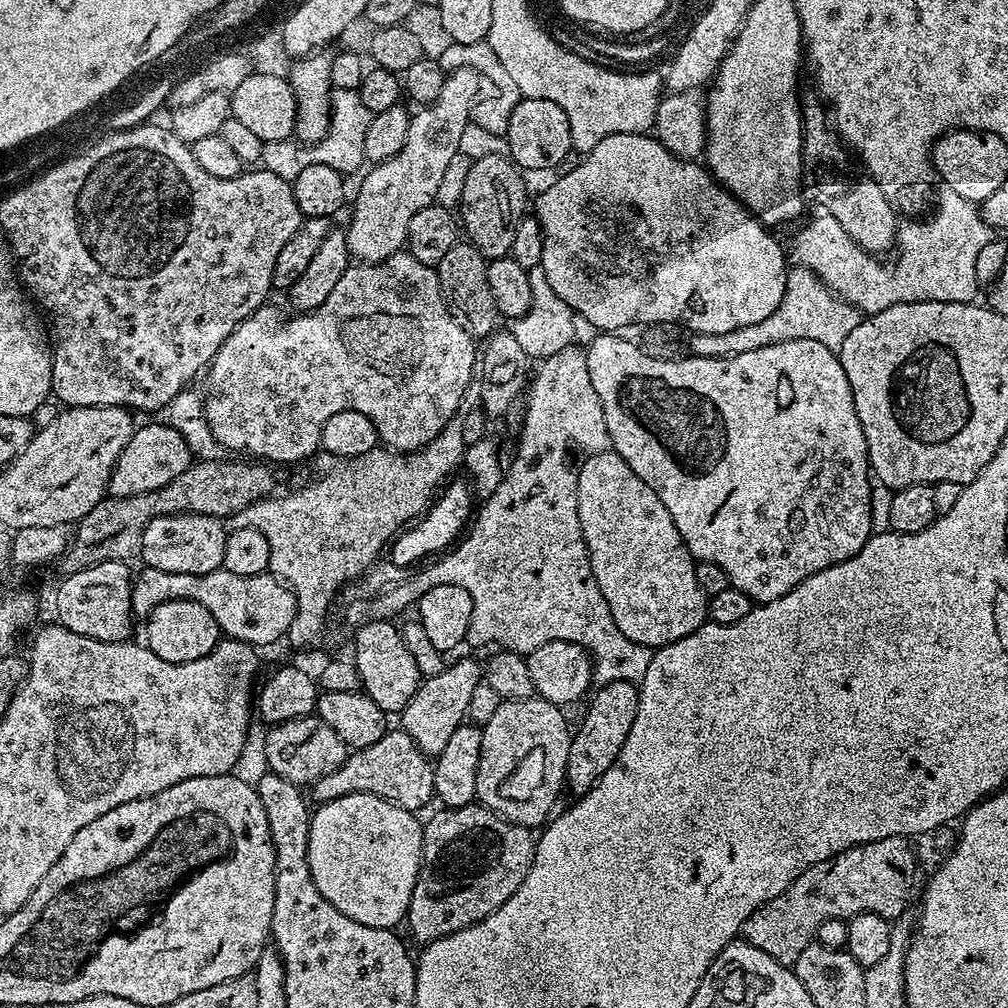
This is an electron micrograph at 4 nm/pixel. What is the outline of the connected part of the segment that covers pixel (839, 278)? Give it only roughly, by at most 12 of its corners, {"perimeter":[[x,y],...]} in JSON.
{"perimeter":[[941,183],[930,217],[897,227],[880,264],[821,211],[795,267],[866,316],[971,303],[995,239],[977,203]]}

